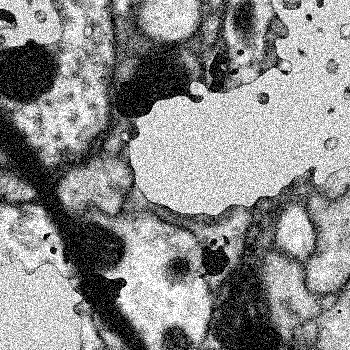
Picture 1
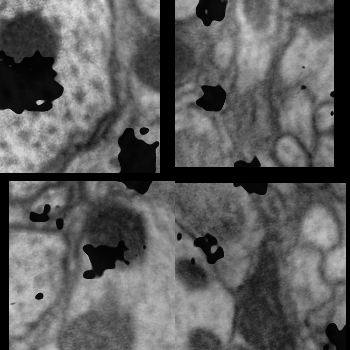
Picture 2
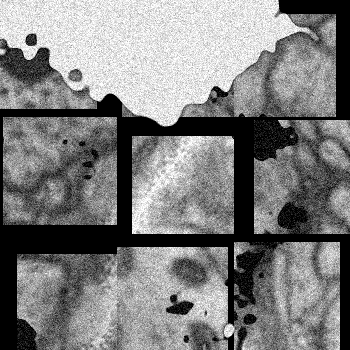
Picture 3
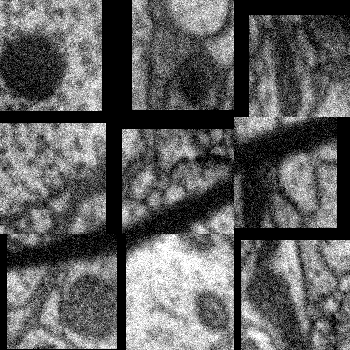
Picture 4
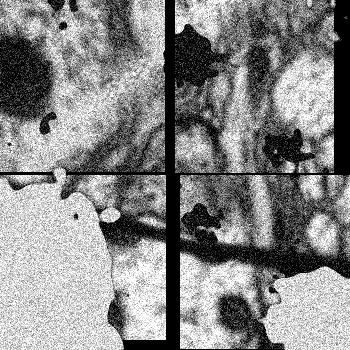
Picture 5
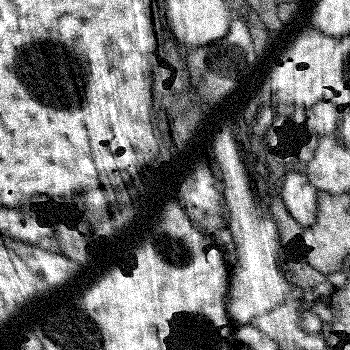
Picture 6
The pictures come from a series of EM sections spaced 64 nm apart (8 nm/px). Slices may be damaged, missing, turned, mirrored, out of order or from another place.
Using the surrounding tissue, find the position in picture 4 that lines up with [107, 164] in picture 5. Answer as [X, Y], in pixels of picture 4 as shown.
[130, 195]

